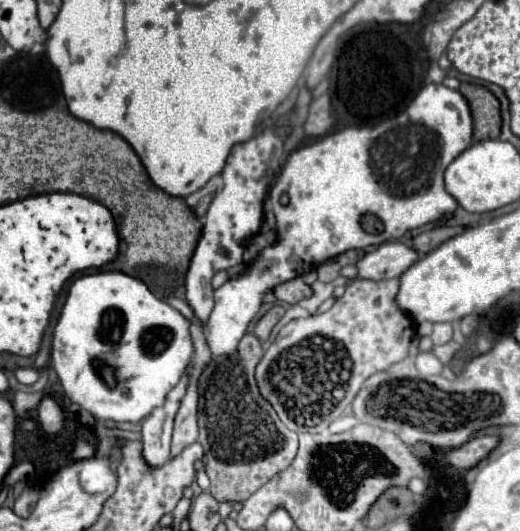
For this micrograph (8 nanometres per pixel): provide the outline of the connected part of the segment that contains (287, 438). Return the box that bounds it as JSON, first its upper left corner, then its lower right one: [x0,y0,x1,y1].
[199,334,297,502]

